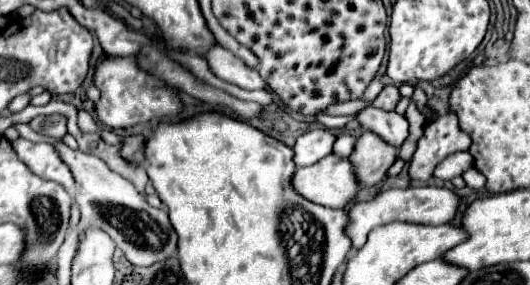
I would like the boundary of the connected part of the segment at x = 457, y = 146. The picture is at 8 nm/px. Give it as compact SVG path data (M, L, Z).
M449 111L425 125L425 133L419 139L419 147L409 163L409 177L415 183L427 183L433 169L451 153L467 151L471 137L467 137L457 123L457 115Z

